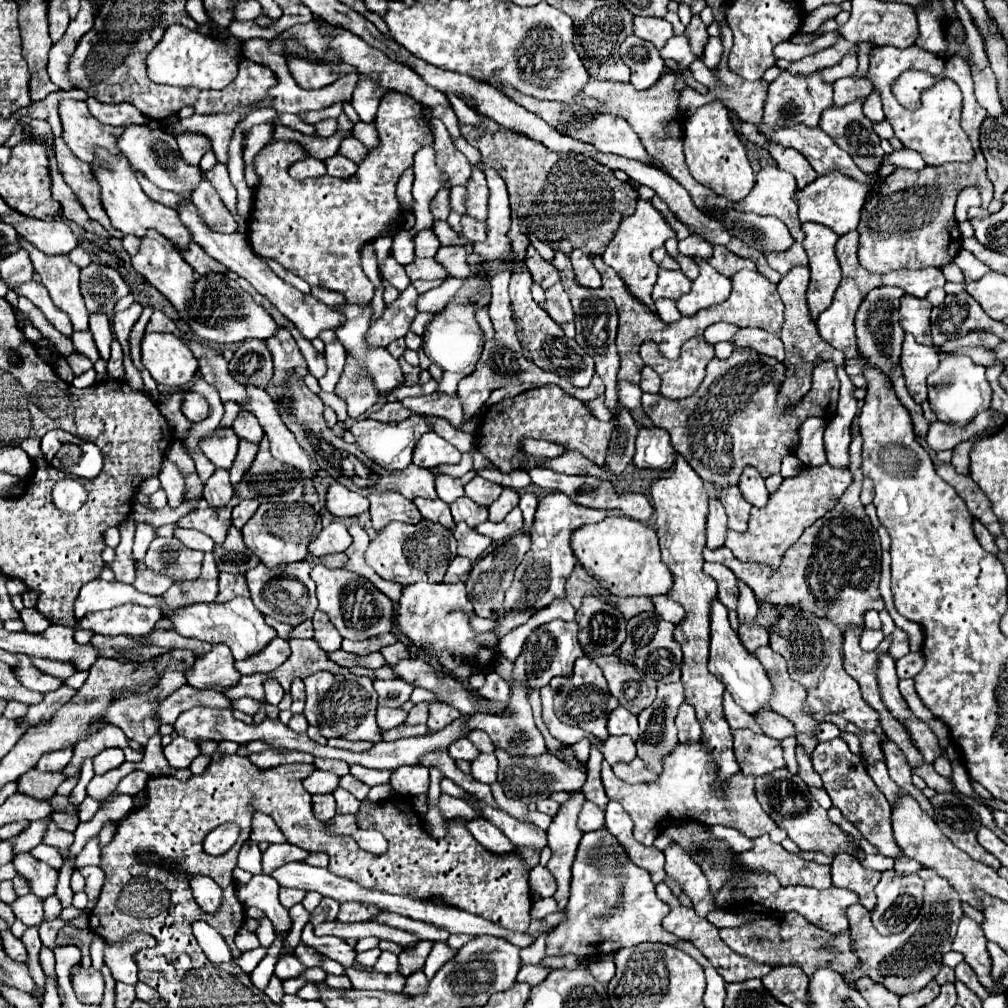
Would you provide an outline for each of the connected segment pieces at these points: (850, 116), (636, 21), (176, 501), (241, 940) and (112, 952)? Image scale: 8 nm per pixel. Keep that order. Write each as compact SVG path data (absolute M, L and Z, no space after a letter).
M853 102L853 104L847 104L843 108L827 108L821 116L821 122L819 122L819 128L829 134L833 138L833 142L845 150L853 162L863 170L863 172L879 172L881 164L883 164L883 148L879 146L879 136L873 132L873 124L869 118L865 118L863 110L861 110L861 102Z
M633 16L633 34L643 40L649 40L657 50L661 50L665 42L673 36L673 28L663 18Z
M171 460L163 462L163 472L159 474L159 480L166 492L168 505L180 505L185 494L185 480Z
M245 926L241 928L241 932L237 932L237 936L235 936L235 944L237 944L237 948L239 948L241 952L247 952L247 950L255 950L255 948L259 948L257 934L249 932Z
M129 934L117 944L105 942L105 966L111 970L117 982L135 984L135 954L141 948L155 947L157 941L149 934Z

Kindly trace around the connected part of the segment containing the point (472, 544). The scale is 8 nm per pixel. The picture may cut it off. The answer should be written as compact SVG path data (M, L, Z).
M457 524L455 532L453 532L455 540L457 540L457 552L465 558L469 558L471 562L477 562L483 552L491 546L491 538L479 534L475 528L469 528L467 524Z

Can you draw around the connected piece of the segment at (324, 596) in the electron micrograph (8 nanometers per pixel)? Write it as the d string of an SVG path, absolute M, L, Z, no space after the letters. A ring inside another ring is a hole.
M317 564L311 570L311 578L317 584L319 610L329 616L329 620L343 638L369 640L373 636L393 630L393 602L385 594L381 594L369 580L343 568L329 570L323 564Z

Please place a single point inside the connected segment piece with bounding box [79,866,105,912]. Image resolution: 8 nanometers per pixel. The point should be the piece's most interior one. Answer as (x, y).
(93, 876)

